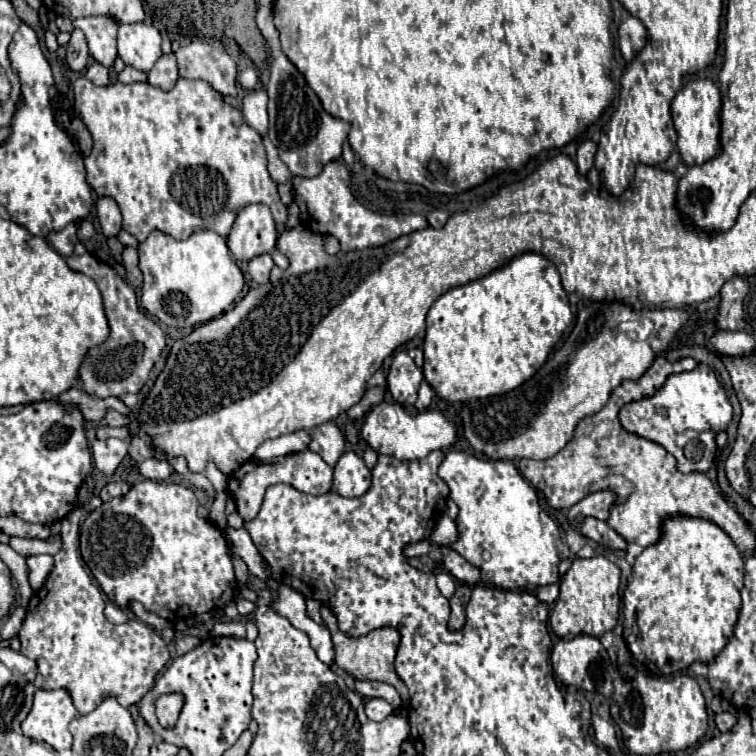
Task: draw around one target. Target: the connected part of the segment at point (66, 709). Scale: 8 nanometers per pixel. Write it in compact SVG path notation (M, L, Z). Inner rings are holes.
M36 690L34 706L22 722L24 736L50 744L56 752L72 746L68 724L78 716L74 702L66 690Z

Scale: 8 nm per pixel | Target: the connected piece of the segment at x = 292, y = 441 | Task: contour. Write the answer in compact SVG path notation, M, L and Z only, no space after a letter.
M298 430L298 432L292 432L292 434L286 434L286 436L280 436L280 438L264 442L256 450L254 456L264 460L264 462L270 462L276 456L286 456L286 454L304 450L310 444L310 440L312 440L312 436L310 436L308 430Z

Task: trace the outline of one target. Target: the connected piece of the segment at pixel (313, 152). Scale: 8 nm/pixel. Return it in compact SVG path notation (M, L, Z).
M266 6L258 8L258 16L256 16L256 24L262 32L262 36L268 42L268 50L270 50L270 80L266 84L266 92L268 92L268 138L272 138L274 146L278 148L280 160L288 166L288 170L294 176L316 176L320 174L320 170L340 158L342 154L342 144L348 136L350 124L330 116L318 96L314 94L314 90L306 84L304 76L298 72L298 68L286 58L286 54L280 48L280 38L278 38L278 30L272 22L272 10Z

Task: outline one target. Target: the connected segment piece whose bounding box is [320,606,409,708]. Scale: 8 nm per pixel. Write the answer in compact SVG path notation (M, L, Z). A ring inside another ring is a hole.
M320 606L320 616L326 624L326 628L332 634L332 642L334 642L334 664L344 670L346 674L350 674L356 680L378 680L378 682L386 682L392 684L402 698L402 706L406 708L409 705L408 688L404 686L404 682L398 678L396 670L394 670L394 656L396 656L396 648L400 644L400 634L396 628L380 628L380 630L372 630L368 632L364 638L348 638L344 632L338 630L336 626L336 616L332 614L332 610L328 610L328 606Z

